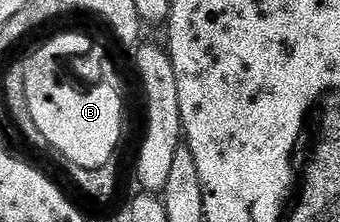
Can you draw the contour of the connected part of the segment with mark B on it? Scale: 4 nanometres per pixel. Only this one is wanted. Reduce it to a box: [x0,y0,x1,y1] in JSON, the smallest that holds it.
[22,32,126,168]

